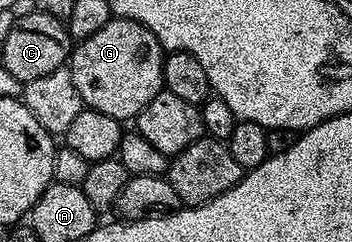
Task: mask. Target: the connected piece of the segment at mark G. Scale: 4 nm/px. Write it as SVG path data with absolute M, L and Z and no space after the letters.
M112 17L104 29L81 40L71 50L68 66L76 93L91 111L99 111L119 121L133 120L164 89L160 41L144 25L131 19Z

